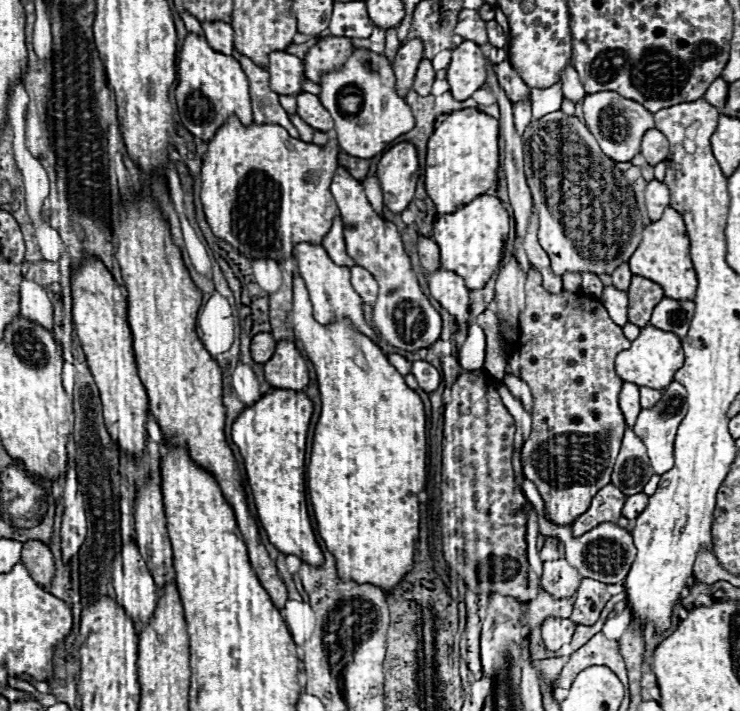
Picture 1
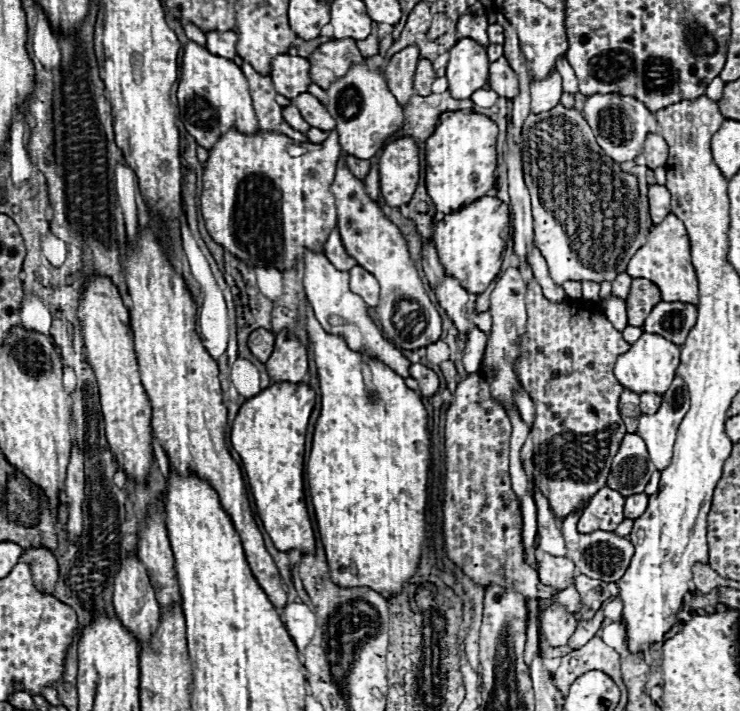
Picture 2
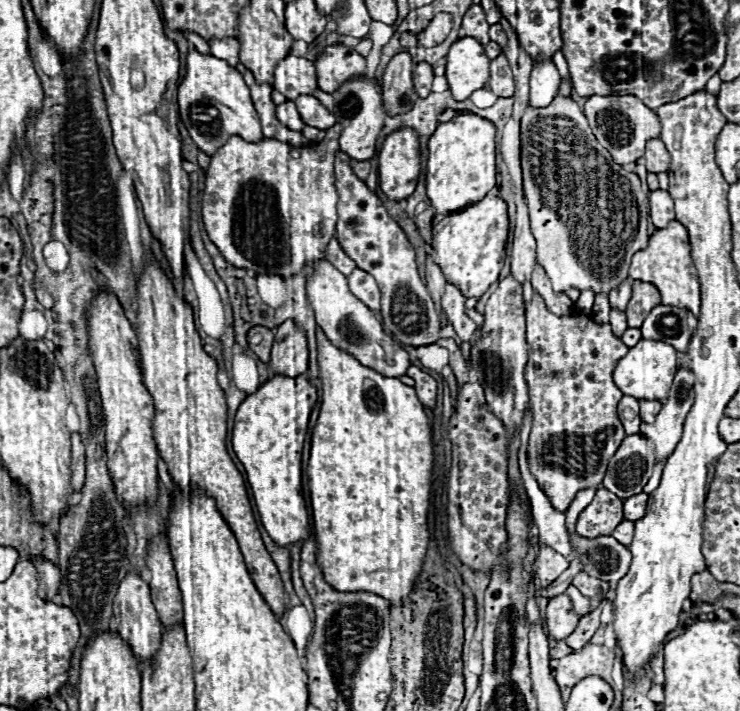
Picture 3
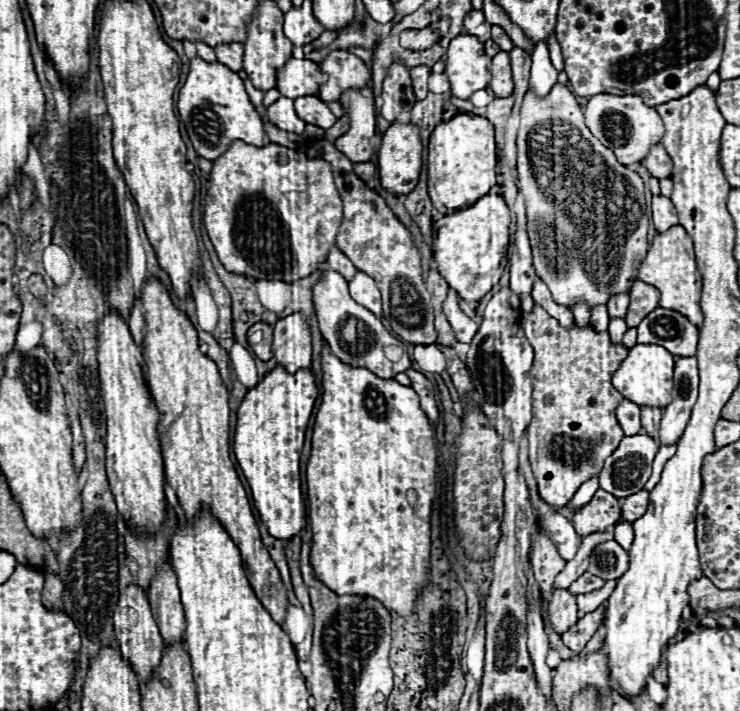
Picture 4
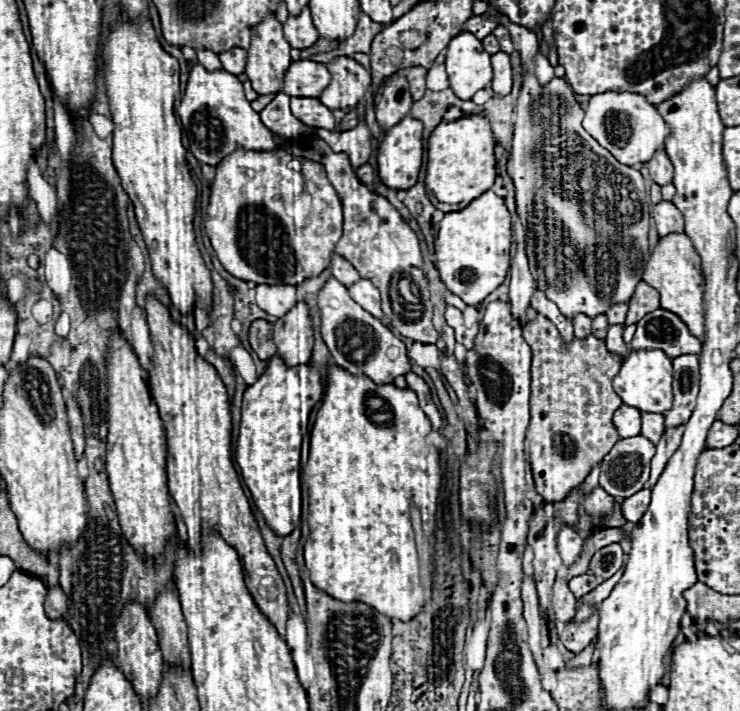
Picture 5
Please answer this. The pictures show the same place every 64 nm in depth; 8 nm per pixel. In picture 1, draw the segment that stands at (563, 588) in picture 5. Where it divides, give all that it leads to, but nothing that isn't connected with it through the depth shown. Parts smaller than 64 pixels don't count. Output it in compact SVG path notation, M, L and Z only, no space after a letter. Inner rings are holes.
M548 618L542 624L542 638L548 650L556 652L564 644L570 644L576 624L570 618Z

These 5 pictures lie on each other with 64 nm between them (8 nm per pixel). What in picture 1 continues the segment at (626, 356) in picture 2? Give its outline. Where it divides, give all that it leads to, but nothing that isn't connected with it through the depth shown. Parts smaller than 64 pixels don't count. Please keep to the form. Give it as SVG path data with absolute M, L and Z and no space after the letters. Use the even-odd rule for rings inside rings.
M644 326L640 336L632 342L628 350L622 350L616 356L616 372L624 382L638 384L638 388L658 388L664 390L666 384L674 380L674 372L684 364L684 352L680 340L672 332L662 332L652 326Z

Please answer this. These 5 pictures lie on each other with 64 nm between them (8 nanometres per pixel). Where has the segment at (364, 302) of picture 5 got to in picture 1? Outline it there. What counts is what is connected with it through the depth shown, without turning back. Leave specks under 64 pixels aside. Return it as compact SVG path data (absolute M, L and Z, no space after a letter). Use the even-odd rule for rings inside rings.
M352 266L350 274L352 274L350 282L352 282L354 292L358 292L366 304L374 304L374 300L378 298L378 284L374 276L362 266Z

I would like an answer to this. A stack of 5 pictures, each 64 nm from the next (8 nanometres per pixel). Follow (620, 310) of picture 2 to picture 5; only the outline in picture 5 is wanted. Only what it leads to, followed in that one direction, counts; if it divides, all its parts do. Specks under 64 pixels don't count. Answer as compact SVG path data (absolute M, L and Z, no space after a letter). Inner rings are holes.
M610 326L608 328L608 336L606 336L606 348L612 354L618 354L622 360L626 360L626 356L630 354L628 344L622 340L622 328L624 326Z

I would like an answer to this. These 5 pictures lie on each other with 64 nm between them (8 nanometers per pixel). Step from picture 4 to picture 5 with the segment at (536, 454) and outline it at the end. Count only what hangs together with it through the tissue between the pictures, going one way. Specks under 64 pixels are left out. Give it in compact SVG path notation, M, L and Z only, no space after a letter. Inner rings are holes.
M540 314L536 316L536 320L526 322L522 326L522 332L524 332L528 346L532 348L530 426L526 432L526 440L528 440L528 450L530 450L536 492L546 502L560 502L568 496L568 492L572 488L576 488L580 482L584 482L592 464L600 464L602 458L610 452L610 448L620 440L620 436L612 424L612 414L622 404L620 396L612 390L612 380L618 374L620 358L610 354L606 350L604 340L598 340L596 336L588 336L584 340L574 338L572 344L568 348L564 348L556 326Z

